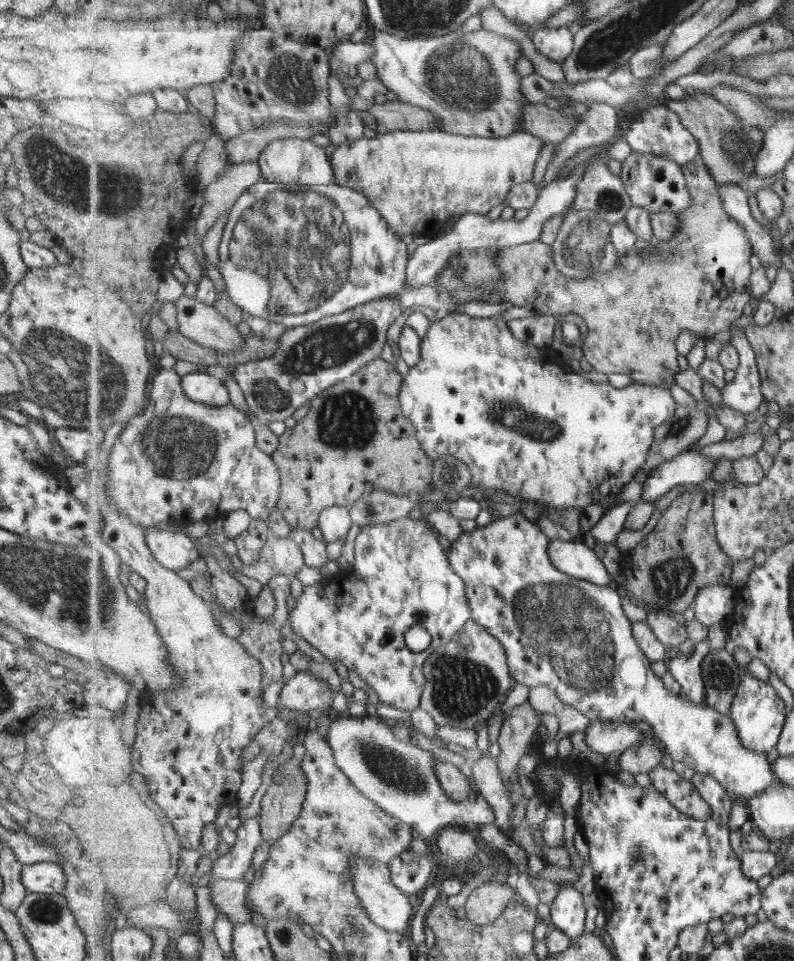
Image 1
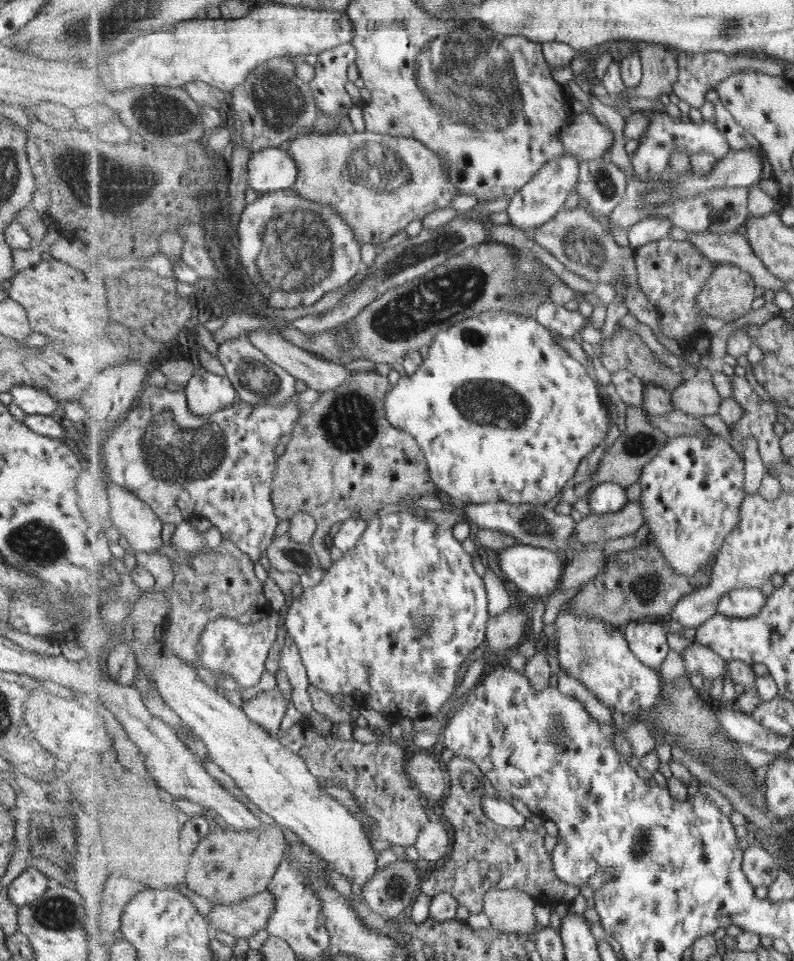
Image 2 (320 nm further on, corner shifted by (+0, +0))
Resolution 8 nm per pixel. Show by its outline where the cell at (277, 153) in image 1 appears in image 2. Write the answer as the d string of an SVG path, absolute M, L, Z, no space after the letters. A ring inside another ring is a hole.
M286 146L255 151L248 164L248 186L258 194L292 188L299 175L296 160Z

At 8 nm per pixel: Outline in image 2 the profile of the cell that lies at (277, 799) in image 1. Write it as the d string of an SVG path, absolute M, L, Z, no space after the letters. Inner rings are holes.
M263 823L261 828L251 831L238 831L231 825L224 829L218 827L199 841L197 848L187 860L186 886L197 895L207 899L213 906L230 906L252 898L260 892L268 890L269 883L273 880L280 864L283 862L287 847L285 834L281 831L281 827L277 825Z

